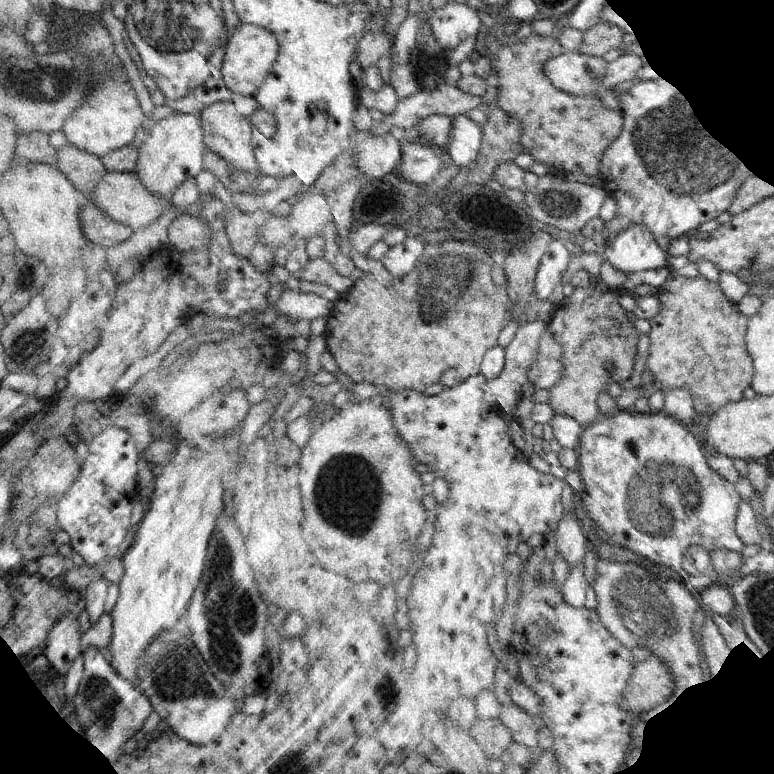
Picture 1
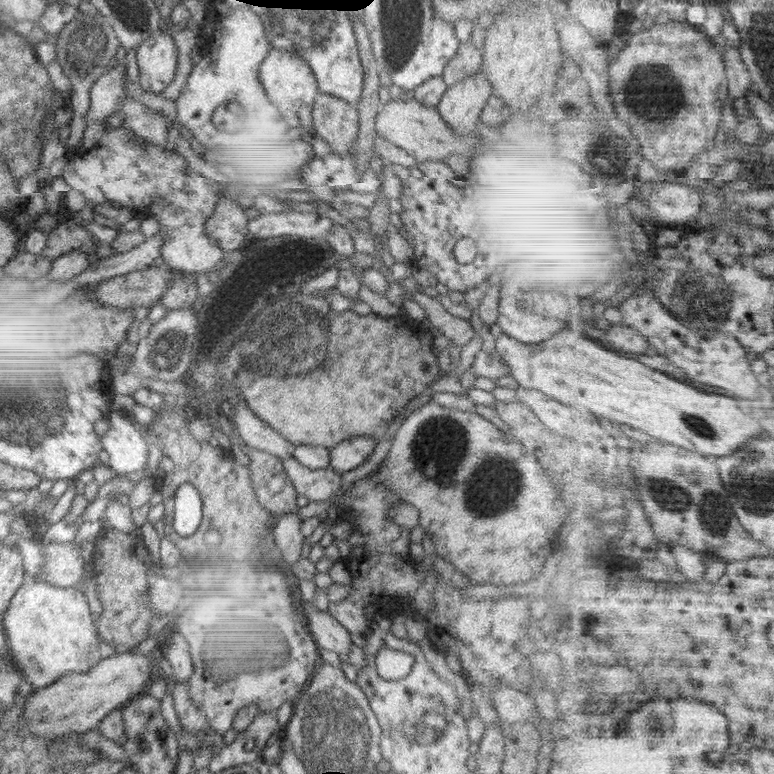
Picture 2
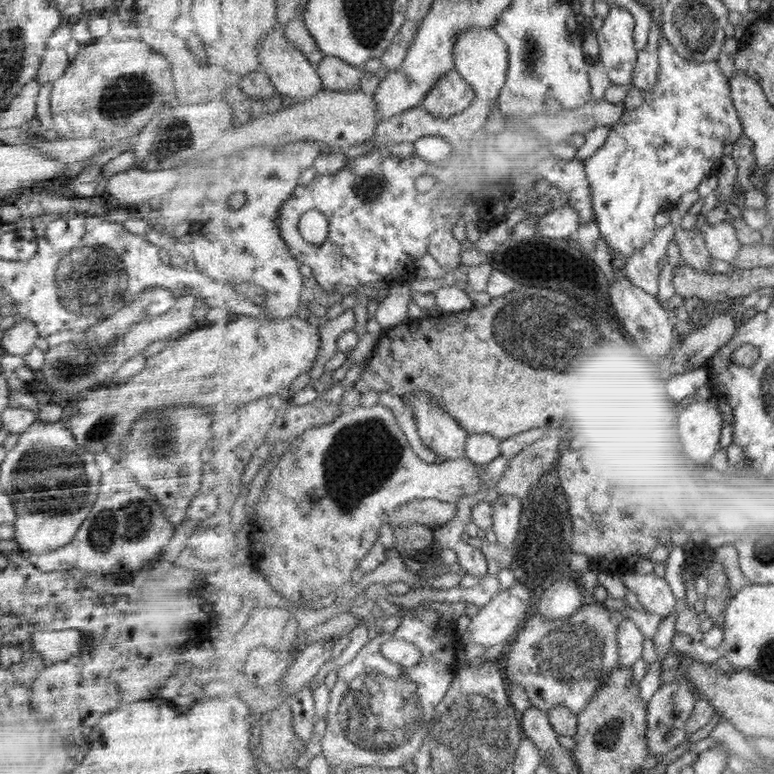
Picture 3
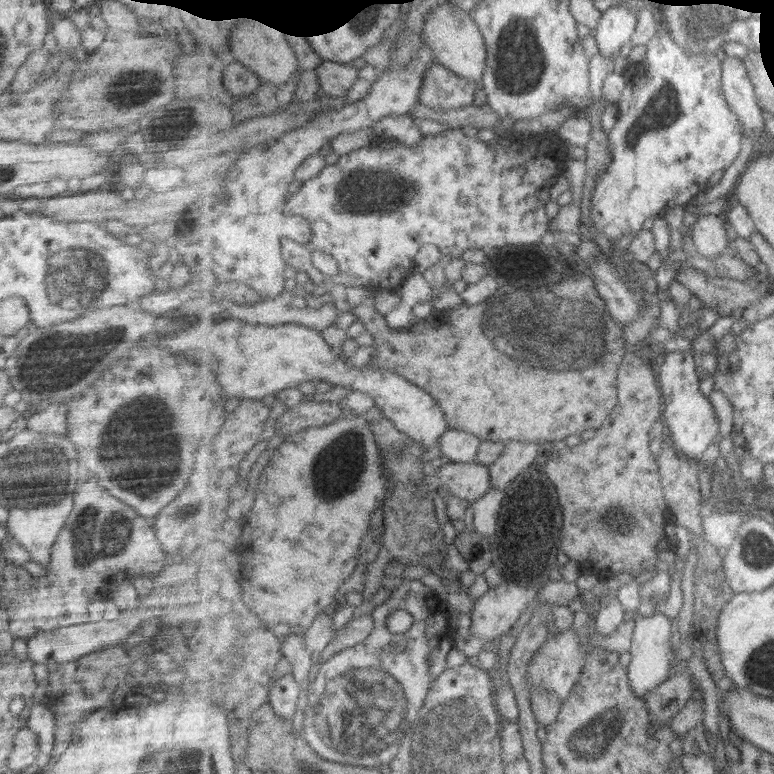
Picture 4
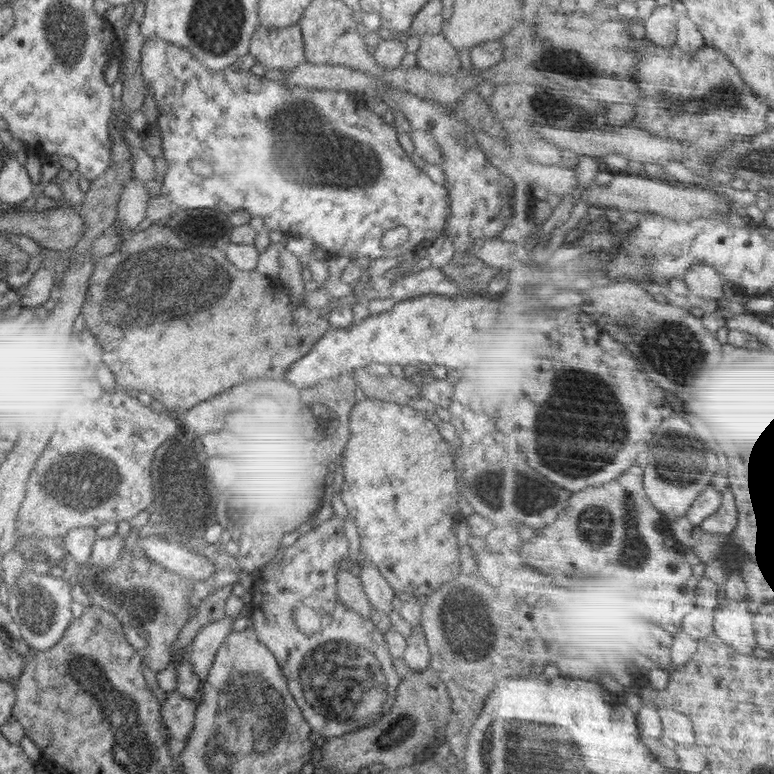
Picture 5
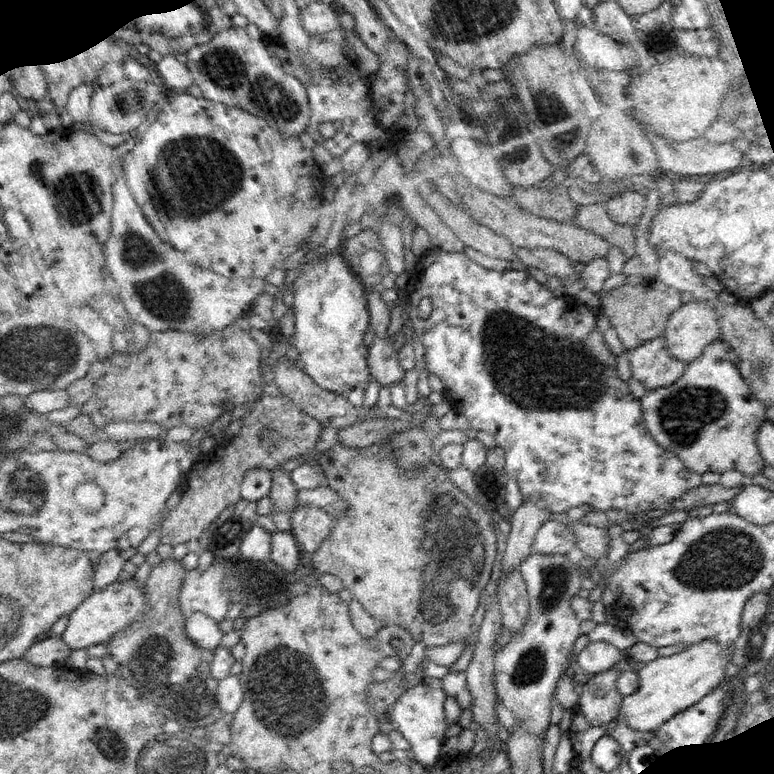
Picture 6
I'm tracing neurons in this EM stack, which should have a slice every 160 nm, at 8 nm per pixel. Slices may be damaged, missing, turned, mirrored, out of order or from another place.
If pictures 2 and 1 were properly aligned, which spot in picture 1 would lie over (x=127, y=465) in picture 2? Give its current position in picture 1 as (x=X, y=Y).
(x=648, y=253)

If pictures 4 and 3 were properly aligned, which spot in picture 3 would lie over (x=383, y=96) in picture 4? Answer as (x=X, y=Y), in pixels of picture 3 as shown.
(x=394, y=92)

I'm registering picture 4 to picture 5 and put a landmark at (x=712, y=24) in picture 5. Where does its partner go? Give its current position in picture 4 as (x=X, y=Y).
(x=21, y=38)

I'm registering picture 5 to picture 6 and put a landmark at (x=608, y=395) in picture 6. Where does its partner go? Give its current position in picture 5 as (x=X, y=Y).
(x=256, y=86)

